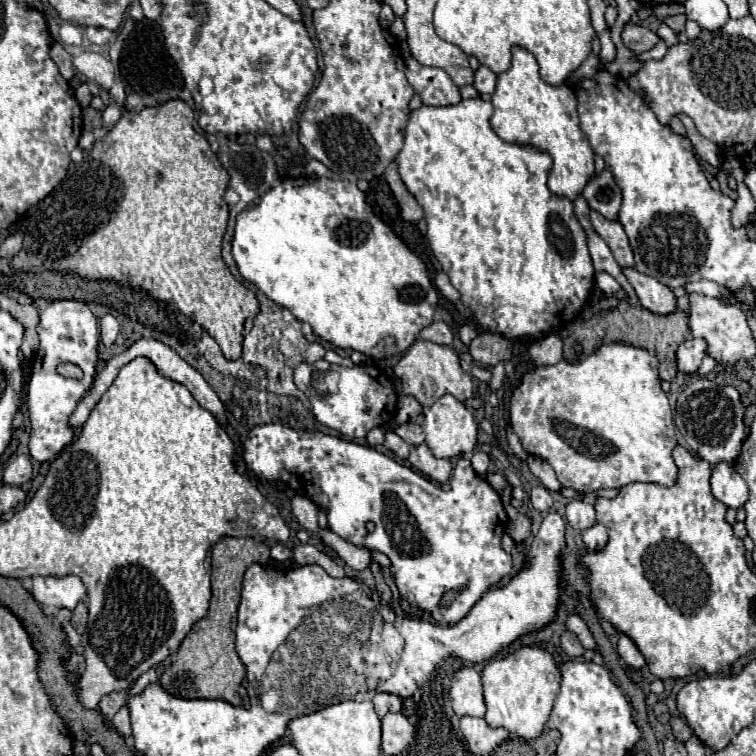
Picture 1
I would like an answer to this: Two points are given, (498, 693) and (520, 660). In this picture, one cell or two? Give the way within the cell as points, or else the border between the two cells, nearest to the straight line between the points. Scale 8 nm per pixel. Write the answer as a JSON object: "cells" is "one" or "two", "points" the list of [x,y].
{"cells":"one","points":[[504,689]]}

